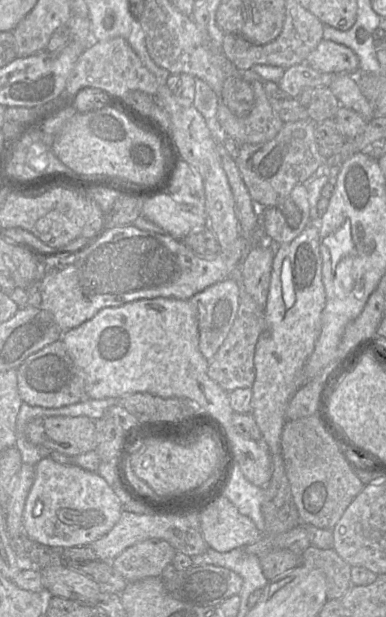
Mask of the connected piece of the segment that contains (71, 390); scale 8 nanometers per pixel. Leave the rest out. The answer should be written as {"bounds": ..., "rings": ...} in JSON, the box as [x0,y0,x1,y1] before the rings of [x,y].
{"bounds":[17,340,86,408],"rings":[[[61,340],[30,355],[17,369],[17,386],[24,403],[43,408],[62,408],[86,399],[84,373],[68,355]]]}

